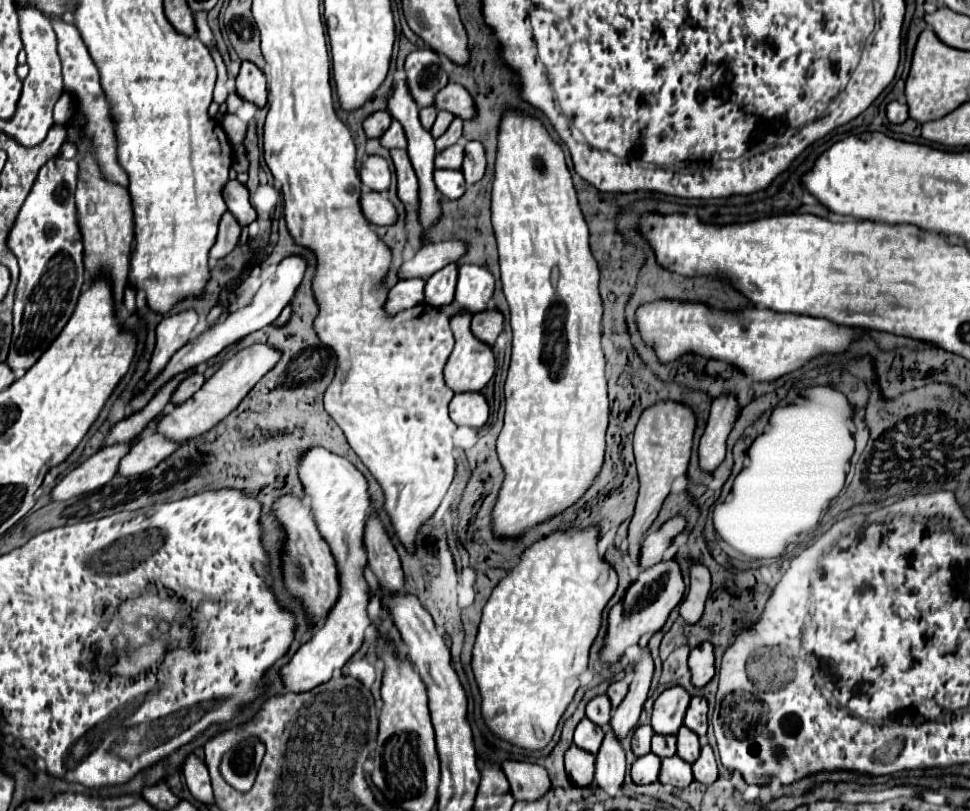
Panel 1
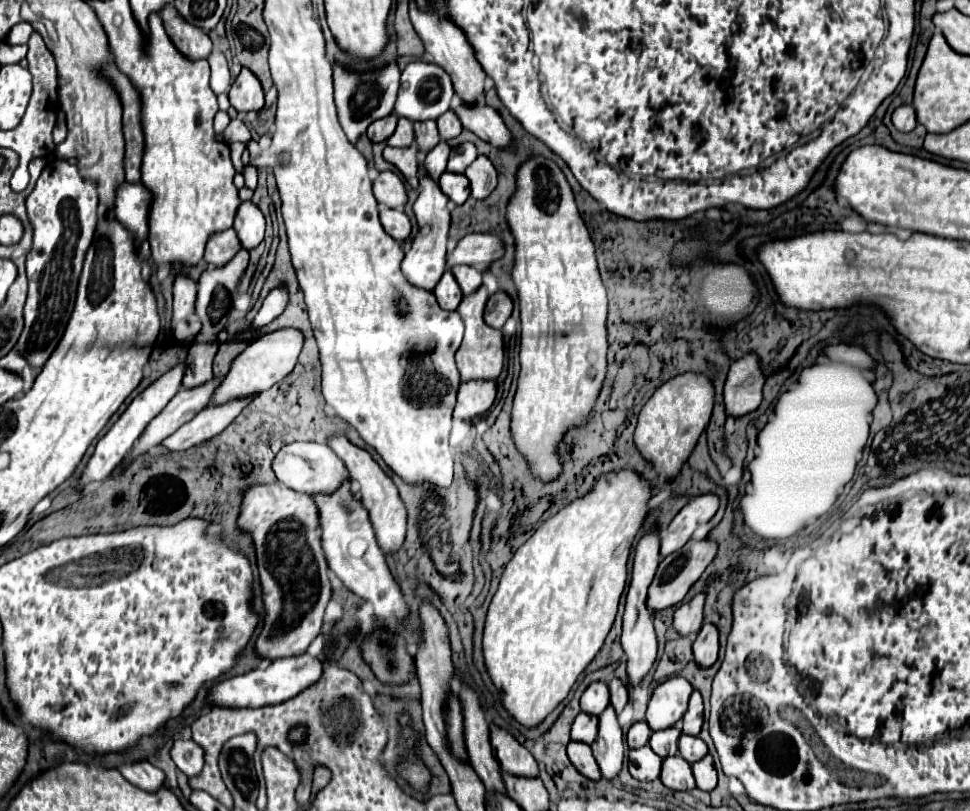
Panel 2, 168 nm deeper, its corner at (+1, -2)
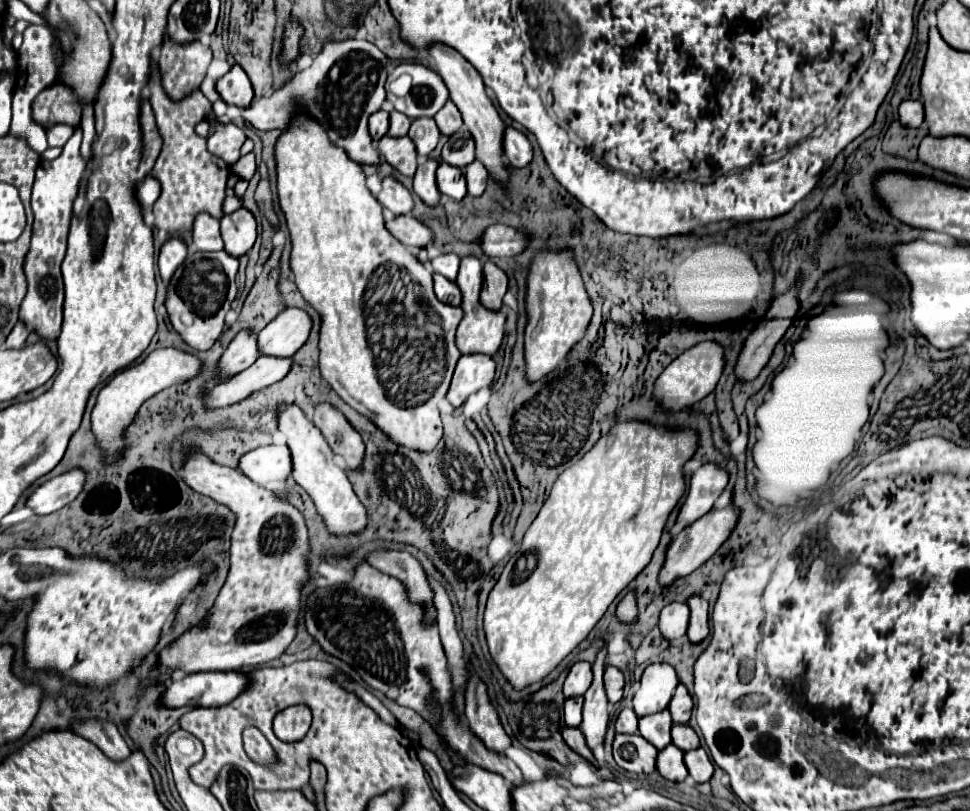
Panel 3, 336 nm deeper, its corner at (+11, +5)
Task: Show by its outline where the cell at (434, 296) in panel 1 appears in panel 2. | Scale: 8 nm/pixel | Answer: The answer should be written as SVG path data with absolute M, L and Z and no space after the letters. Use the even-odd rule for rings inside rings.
M446 271L442 275L438 285L434 287L434 295L436 295L436 299L438 299L442 309L452 309L452 311L460 305L462 297L464 297L460 287L458 287L458 283L454 281L454 275L450 271Z

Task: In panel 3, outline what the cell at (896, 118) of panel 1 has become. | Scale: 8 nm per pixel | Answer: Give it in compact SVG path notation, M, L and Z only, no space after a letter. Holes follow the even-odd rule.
M904 100L898 108L898 116L900 116L902 126L918 128L924 122L924 112L922 112L920 100Z

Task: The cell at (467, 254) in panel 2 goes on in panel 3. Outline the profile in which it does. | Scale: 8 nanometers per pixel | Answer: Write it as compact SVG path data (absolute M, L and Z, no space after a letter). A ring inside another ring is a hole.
M504 224L488 226L480 236L482 252L488 258L504 258L504 256L516 256L526 246L526 236L520 230L514 230Z

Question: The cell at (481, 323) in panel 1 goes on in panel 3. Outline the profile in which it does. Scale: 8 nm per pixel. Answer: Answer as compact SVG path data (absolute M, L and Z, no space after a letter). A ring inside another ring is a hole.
M486 262L484 264L484 286L482 286L482 294L480 294L482 306L488 310L500 310L506 288L508 288L506 274L492 262Z

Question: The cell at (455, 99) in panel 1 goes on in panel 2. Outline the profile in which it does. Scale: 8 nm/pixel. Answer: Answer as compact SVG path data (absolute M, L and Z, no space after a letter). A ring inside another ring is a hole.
M464 103L454 109L456 115L460 115L464 129L476 133L486 143L492 143L496 149L508 149L514 141L512 133L504 125L502 117L490 109L484 103L478 103L474 107L466 107Z

